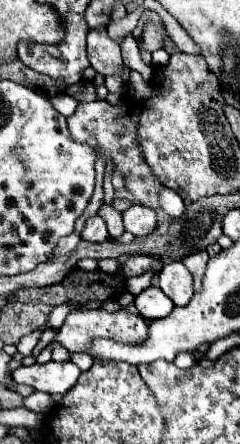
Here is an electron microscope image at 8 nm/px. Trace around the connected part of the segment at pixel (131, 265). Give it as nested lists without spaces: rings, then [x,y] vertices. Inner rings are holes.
[[[134,254],[122,264],[122,272],[126,276],[142,276],[150,266],[156,266],[156,270],[162,268],[160,262],[154,262],[154,258],[148,258],[144,254]]]

